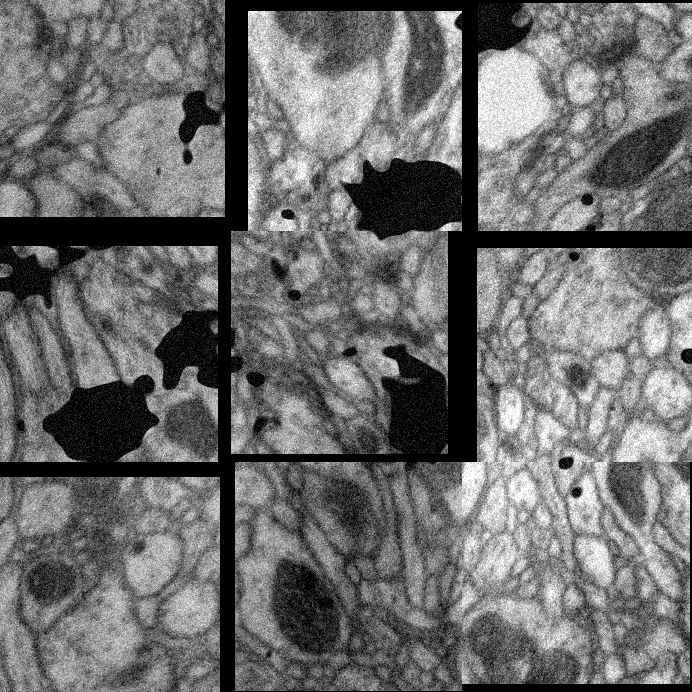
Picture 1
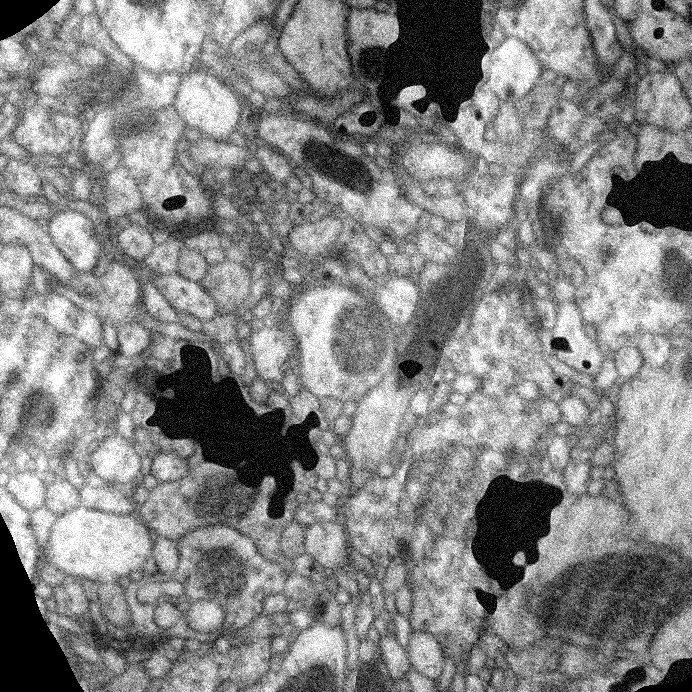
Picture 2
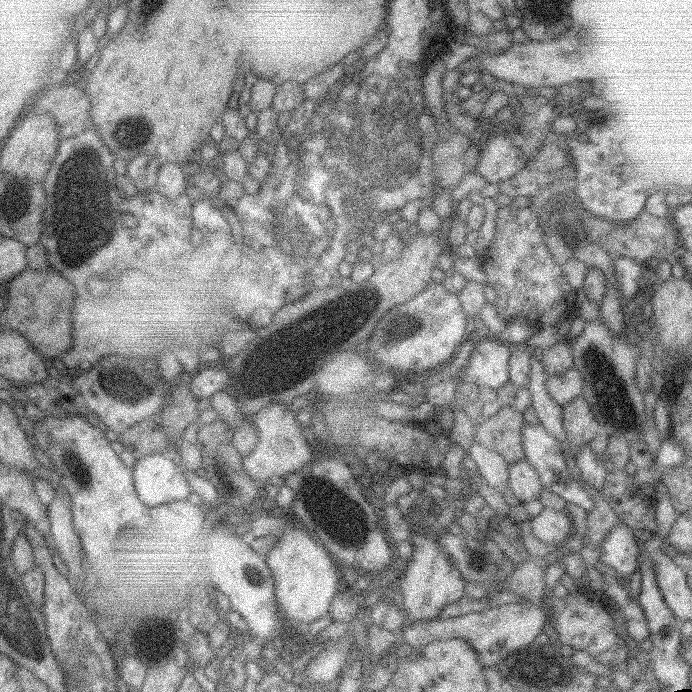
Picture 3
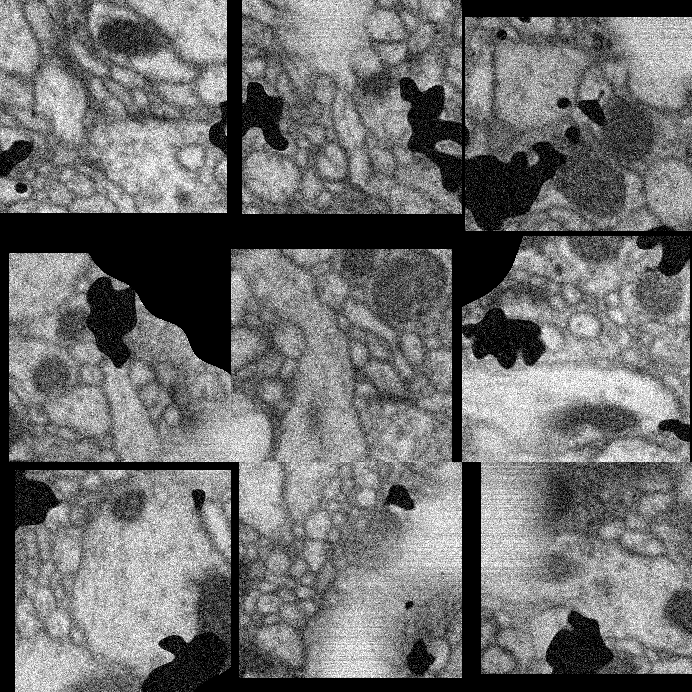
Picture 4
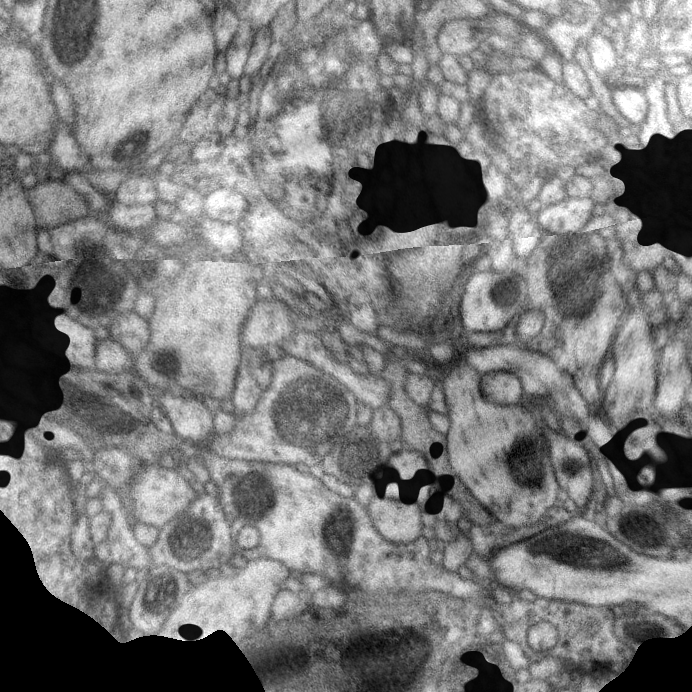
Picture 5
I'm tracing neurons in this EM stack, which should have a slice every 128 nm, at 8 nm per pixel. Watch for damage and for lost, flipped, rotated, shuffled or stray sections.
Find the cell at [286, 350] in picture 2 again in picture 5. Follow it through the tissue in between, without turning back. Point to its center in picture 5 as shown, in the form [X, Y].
[570, 216]

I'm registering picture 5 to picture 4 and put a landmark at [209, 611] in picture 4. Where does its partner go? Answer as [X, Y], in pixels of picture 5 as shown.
[75, 48]

